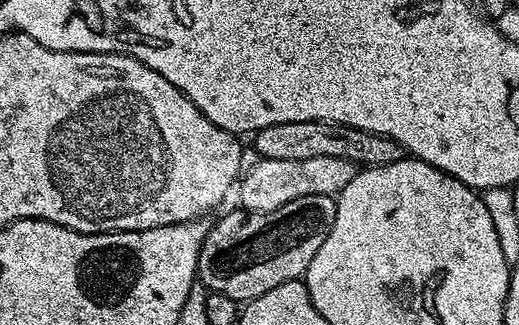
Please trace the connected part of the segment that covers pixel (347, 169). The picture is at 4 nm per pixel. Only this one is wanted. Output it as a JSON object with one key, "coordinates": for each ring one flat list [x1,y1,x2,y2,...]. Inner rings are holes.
{"coordinates":[[260,158,255,162,257,164,249,172,247,169,243,173,238,184,239,207,246,212,273,212,278,210,278,206,286,206,286,202,294,202,294,198,306,198,306,194,336,196,358,171,357,165,351,164,346,158,306,158,302,162]]}

